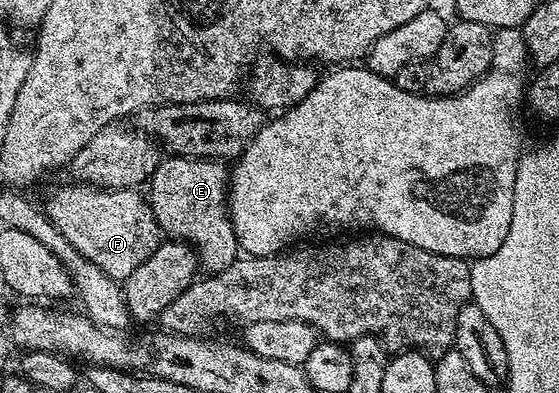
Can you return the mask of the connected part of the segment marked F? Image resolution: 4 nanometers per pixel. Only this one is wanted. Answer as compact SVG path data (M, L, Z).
M74 181L70 183L71 187L58 187L50 196L46 199L46 206L44 206L44 212L47 218L50 219L51 224L64 235L65 240L73 246L74 249L78 249L79 253L92 262L93 265L98 265L108 277L117 281L125 281L125 279L132 274L136 268L140 265L144 265L144 261L148 261L148 257L152 257L152 253L158 247L160 242L160 228L158 222L154 219L154 216L150 214L150 204L145 194L140 194L137 190L106 190L103 187L91 186L88 182Z

